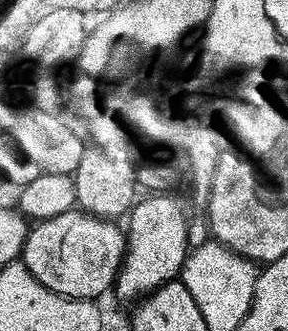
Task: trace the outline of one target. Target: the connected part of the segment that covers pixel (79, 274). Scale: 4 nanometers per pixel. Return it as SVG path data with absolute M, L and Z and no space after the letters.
M78 208L37 222L26 235L21 260L44 287L62 297L98 299L115 284L126 252L125 230L109 218L85 214Z

